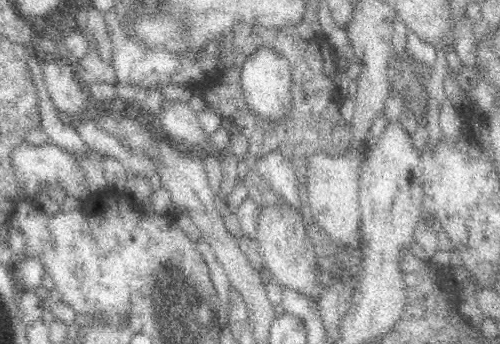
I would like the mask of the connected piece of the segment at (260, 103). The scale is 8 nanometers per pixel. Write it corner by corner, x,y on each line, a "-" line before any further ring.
260,46
260,49
254,52
252,57
246,59
243,65
241,87
246,104
256,114
268,118
269,121
278,121
278,118
284,117
285,113
289,111
290,86
290,68
286,60
276,52
276,49

